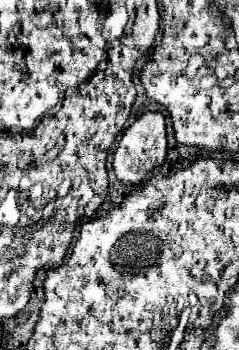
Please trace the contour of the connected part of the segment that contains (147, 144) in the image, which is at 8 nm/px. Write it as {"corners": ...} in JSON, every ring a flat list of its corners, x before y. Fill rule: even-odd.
{"corners":[[148,111,140,115,128,129,124,129,124,135,114,151,114,173,122,183,130,185,142,185,152,177,152,171,166,161,166,119,158,111]]}

